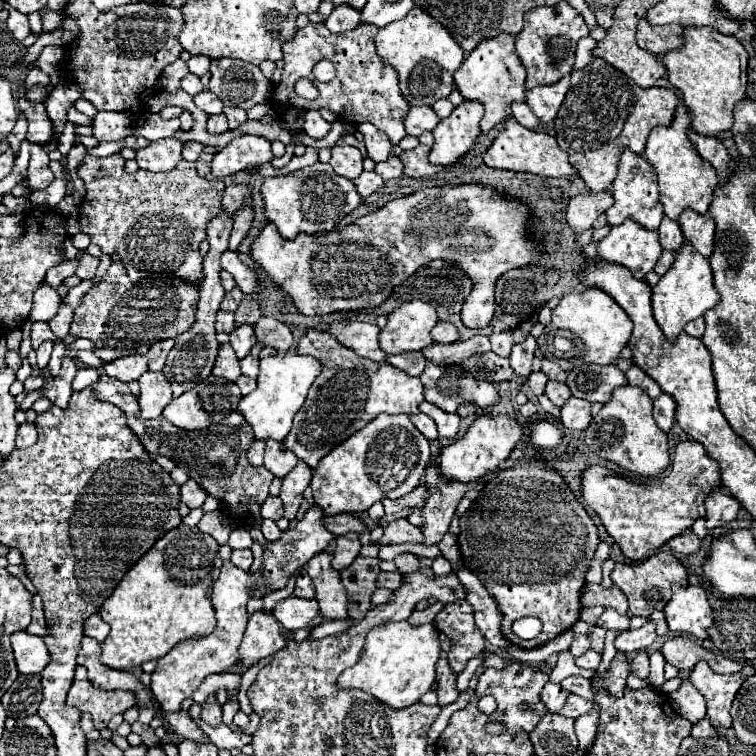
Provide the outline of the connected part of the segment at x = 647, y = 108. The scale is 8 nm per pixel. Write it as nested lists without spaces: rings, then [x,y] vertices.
[[[594,58],[588,66],[584,66],[582,70],[574,70],[574,74],[570,76],[570,90],[554,120],[556,140],[558,140],[558,146],[570,154],[570,162],[572,166],[578,168],[578,174],[586,182],[586,186],[592,192],[602,192],[602,190],[608,190],[612,180],[616,178],[618,158],[624,152],[624,148],[630,148],[632,152],[642,154],[646,148],[650,130],[658,124],[668,126],[672,122],[676,106],[678,106],[678,96],[674,90],[658,88],[658,86],[644,90],[632,78],[628,78],[626,74],[610,66],[606,60]]]

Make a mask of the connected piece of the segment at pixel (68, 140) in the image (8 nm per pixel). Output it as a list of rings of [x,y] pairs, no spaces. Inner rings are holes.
[[[67,122],[64,127],[63,133],[59,137],[59,142],[57,144],[57,149],[62,153],[63,157],[68,155],[71,147],[75,142],[75,125],[71,122]]]

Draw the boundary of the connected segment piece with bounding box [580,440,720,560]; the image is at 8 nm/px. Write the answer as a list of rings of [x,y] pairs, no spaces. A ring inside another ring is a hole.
[[[690,440],[676,446],[672,464],[664,478],[652,478],[648,484],[630,482],[616,476],[602,464],[590,464],[580,476],[580,492],[584,502],[596,512],[606,532],[630,560],[644,558],[646,552],[660,548],[664,542],[690,528],[696,518],[704,516],[704,500],[718,484],[720,470],[716,460],[706,454],[706,448],[700,442]]]

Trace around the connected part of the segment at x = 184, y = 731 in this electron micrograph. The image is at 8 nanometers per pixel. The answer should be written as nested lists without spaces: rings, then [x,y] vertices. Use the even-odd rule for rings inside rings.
[[[180,710],[174,714],[166,714],[166,718],[168,718],[168,724],[174,728],[174,732],[178,732],[180,736],[194,738],[194,742],[198,742],[198,738],[206,738],[206,742],[208,742],[208,734],[190,718],[188,712]]]

